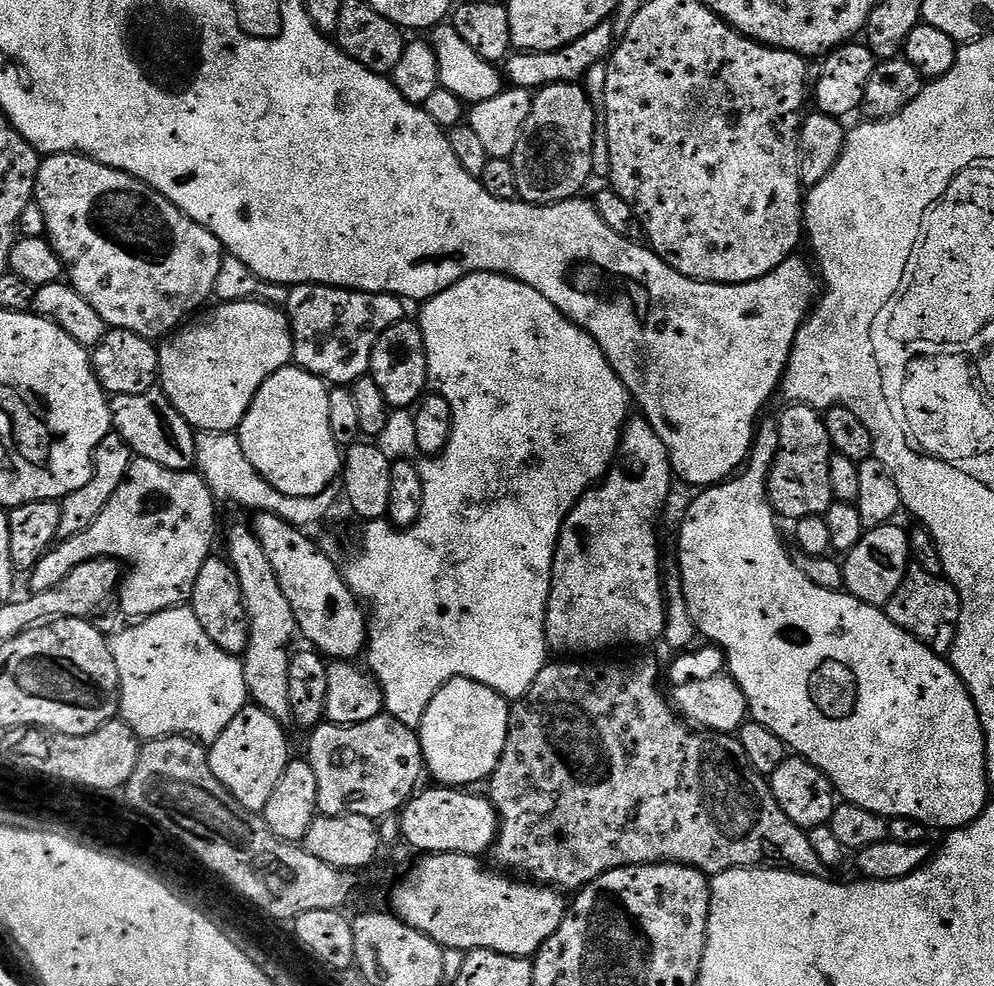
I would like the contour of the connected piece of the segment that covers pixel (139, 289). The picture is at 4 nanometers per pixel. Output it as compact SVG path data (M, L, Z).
M74 152L48 154L40 162L34 200L35 203L42 206L42 214L46 214L46 226L48 227L46 239L55 252L59 254L60 260L65 266L66 276L70 281L71 287L76 289L76 293L82 299L87 300L88 305L95 312L102 314L102 318L108 323L109 329L121 328L156 342L177 331L189 317L199 313L209 303L209 301L207 302L208 299L213 299L216 283L218 282L218 274L222 270L222 262L226 255L224 245L221 244L219 238L209 228L204 228L198 222L191 220L182 209L173 206L160 192L154 191L149 184L143 184L142 181L137 180L129 172L119 172L117 168L108 168L105 164L99 164L97 160L83 154Z

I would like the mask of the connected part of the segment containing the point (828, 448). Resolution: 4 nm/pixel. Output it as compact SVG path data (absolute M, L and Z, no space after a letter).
M793 403L791 407L778 416L778 454L772 459L767 486L768 499L775 511L795 522L807 516L823 516L833 504L830 462L834 449L821 409L798 403Z

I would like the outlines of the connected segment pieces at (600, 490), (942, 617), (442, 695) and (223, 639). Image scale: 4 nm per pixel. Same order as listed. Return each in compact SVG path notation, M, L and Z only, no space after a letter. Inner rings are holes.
M632 418L624 426L624 434L620 438L620 451L604 479L599 484L585 492L584 497L570 510L570 514L564 519L564 525L560 531L560 537L556 543L556 553L552 563L552 579L548 590L548 609L546 610L546 638L548 647L556 652L604 652L607 648L620 648L623 644L652 644L664 635L665 628L665 588L662 583L662 569L660 570L660 544L656 541L656 519L672 492L672 480L674 473L672 462L668 459L668 451L658 438L656 431L644 418Z
M909 567L902 586L886 605L888 617L912 636L917 636L927 648L941 654L952 651L952 643L960 621L960 594L943 575L935 576L924 568Z
M454 678L446 682L434 694L430 706L426 706L424 716L418 725L427 771L433 772L440 779L437 781L444 786L476 786L472 784L478 783L479 780L487 781L498 766L502 758L502 750L506 746L509 711L509 701L497 694L490 686L466 678Z
M223 555L209 556L208 561L202 566L202 570L198 570L190 607L198 618L198 622L202 622L202 630L206 630L206 634L210 634L210 642L214 642L232 656L243 657L250 638L248 611L244 605L244 595L240 589L238 574Z

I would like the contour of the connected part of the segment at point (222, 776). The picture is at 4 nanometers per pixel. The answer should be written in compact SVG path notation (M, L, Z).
M245 706L208 748L208 761L210 770L214 770L214 778L218 778L218 782L222 782L222 786L226 786L249 812L263 813L270 794L274 794L274 786L278 786L278 778L282 778L286 770L290 753L284 727L266 710Z

